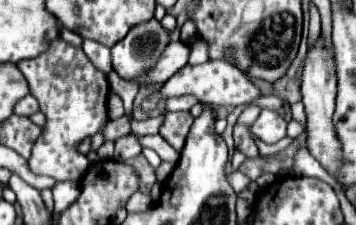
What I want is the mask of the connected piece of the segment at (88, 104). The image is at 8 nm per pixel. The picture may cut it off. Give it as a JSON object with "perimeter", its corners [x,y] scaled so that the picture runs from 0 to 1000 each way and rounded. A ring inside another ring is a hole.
{"perimeter":[[[160,173],[104,262],[70,262],[48,280],[48,298],[70,333],[81,404],[110,449],[110,484],[132,529],[115,609],[104,609],[87,662],[87,760],[154,787],[160,804],[228,804],[250,742],[250,707],[228,689],[216,653],[239,609],[261,609],[301,529],[301,333],[239,253],[233,218],[211,218],[177,173]]]}

